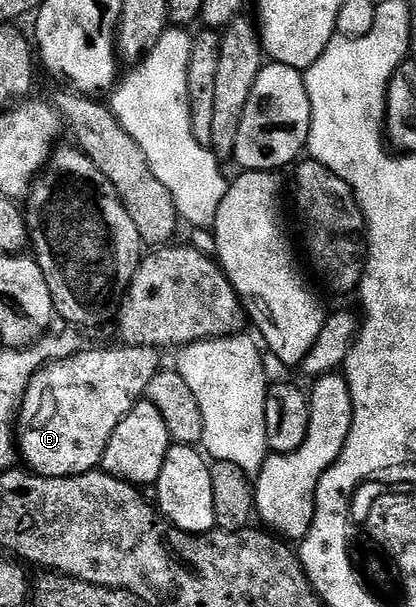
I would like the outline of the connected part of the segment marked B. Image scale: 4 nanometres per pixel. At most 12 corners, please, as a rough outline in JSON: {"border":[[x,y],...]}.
{"border":[[79,350],[32,377],[16,451],[44,477],[101,464],[160,370]]}

